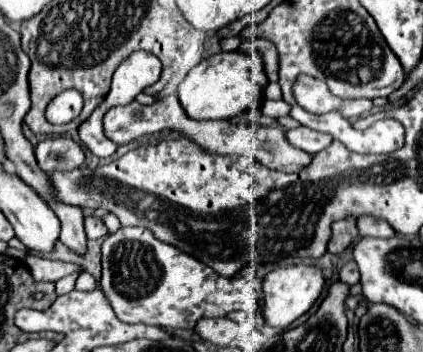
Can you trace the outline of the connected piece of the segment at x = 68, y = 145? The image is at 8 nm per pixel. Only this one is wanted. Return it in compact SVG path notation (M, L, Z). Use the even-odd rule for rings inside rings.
M53 137L35 147L35 157L45 173L73 171L85 163L85 149L79 141L69 137Z

